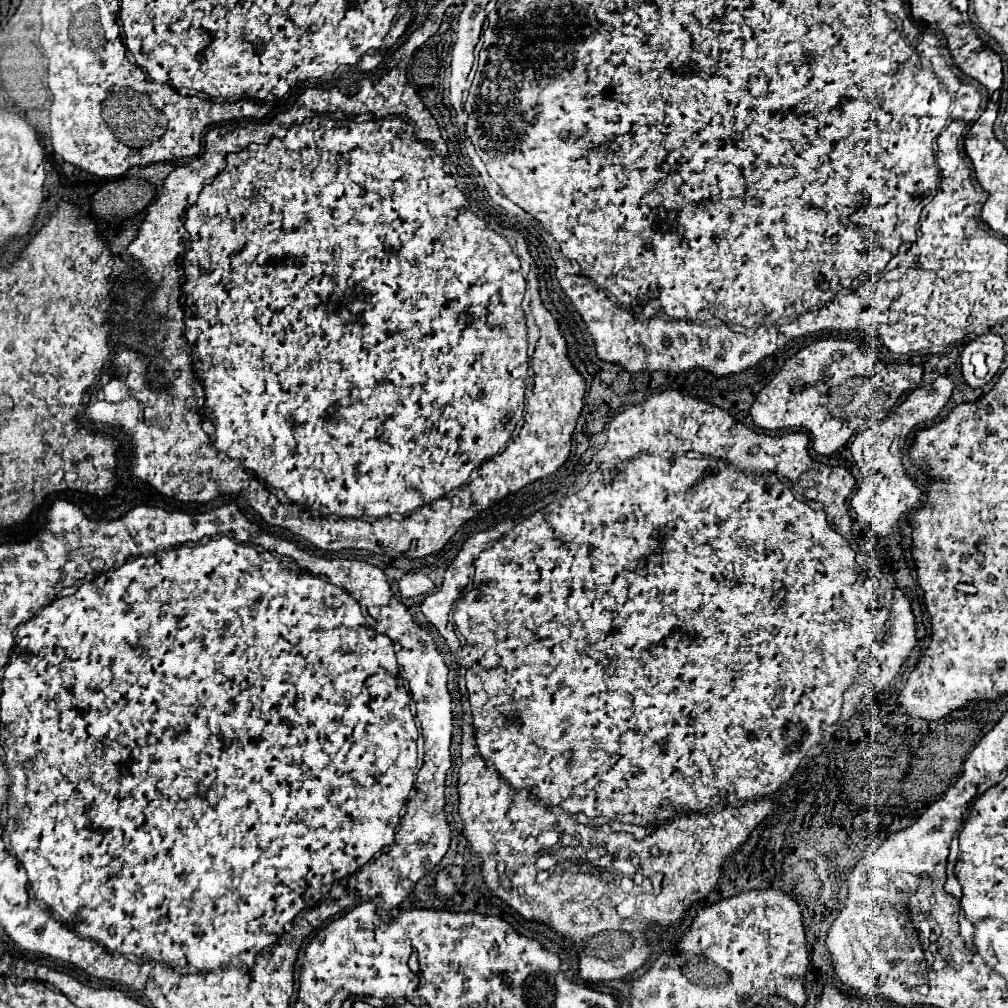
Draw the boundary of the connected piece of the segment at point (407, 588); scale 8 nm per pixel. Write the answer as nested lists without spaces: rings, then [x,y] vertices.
[[[412,573],[412,575],[406,575],[400,579],[398,589],[400,589],[402,597],[410,599],[410,597],[418,597],[418,595],[428,595],[434,589],[434,583],[424,575]]]

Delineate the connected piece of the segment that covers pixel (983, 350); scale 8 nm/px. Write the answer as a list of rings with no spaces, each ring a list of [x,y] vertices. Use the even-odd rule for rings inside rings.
[[[984,333],[972,339],[962,355],[962,375],[972,389],[984,387],[1000,369],[1004,359],[1004,341],[996,333]]]

